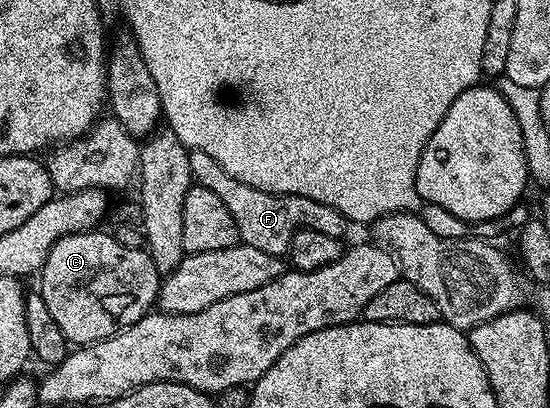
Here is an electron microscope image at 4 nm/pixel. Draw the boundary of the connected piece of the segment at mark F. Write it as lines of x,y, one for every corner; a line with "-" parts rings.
191,152
189,170
198,187
213,190
213,194
221,198
237,226
240,241
254,246
256,250
265,250
265,254
286,257
293,234
302,228
317,230
338,240
346,237
349,221
333,210
333,206
325,206
325,202
313,202
313,198
301,198
297,194
269,194
265,190
253,190
253,186
245,186
245,182
237,182
237,178
225,174
225,170
221,170
221,166
217,166
217,162
204,152

